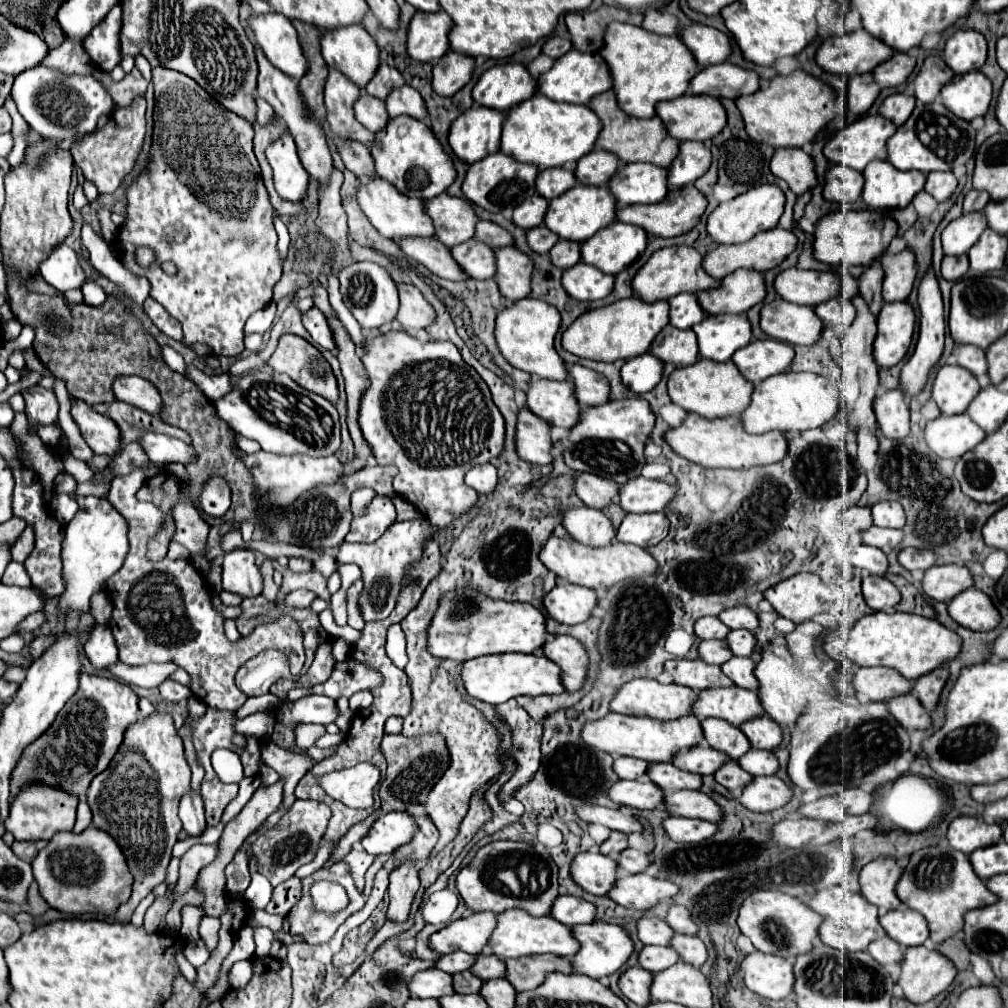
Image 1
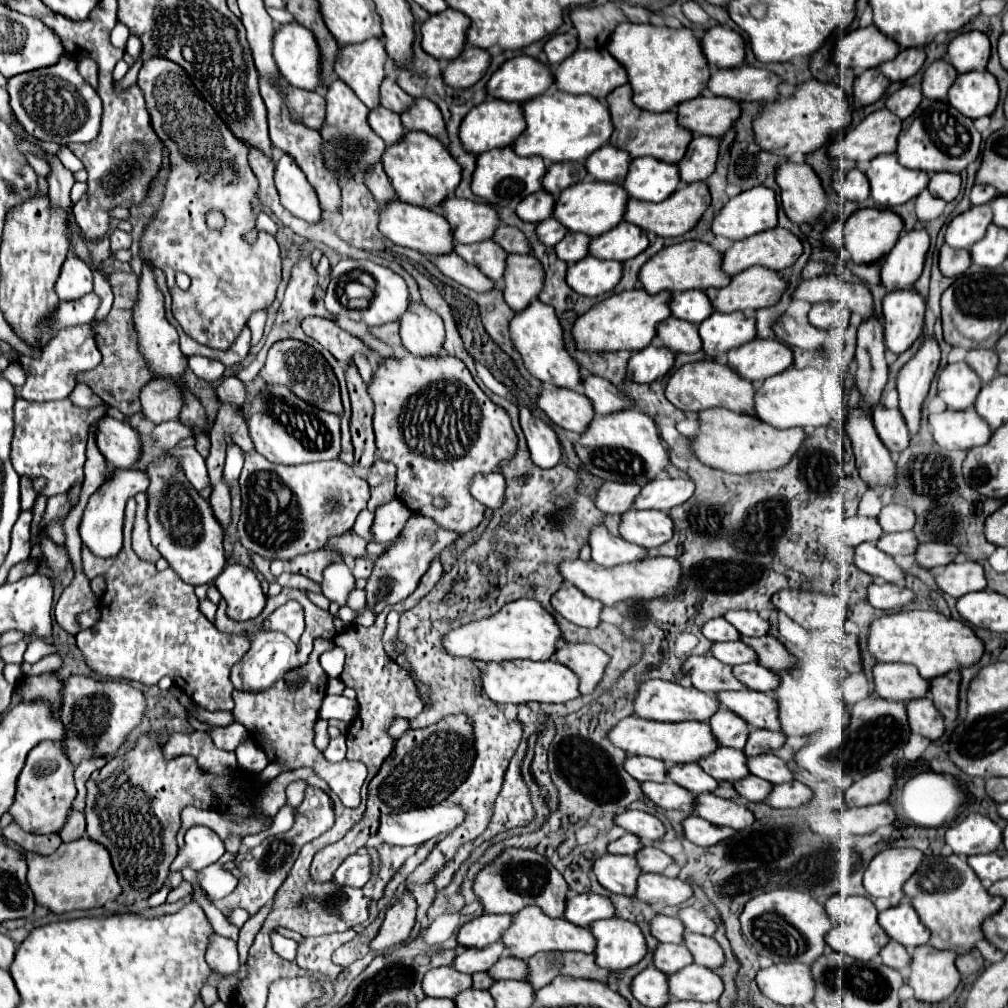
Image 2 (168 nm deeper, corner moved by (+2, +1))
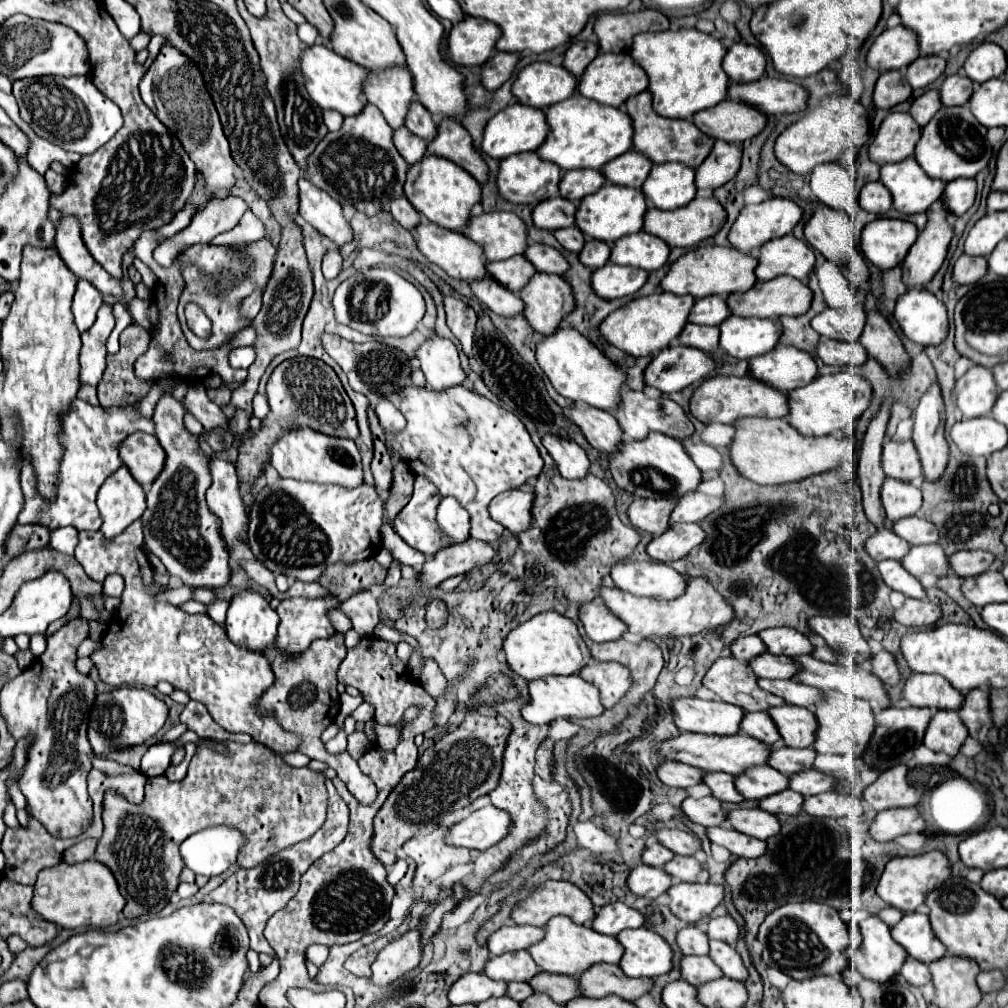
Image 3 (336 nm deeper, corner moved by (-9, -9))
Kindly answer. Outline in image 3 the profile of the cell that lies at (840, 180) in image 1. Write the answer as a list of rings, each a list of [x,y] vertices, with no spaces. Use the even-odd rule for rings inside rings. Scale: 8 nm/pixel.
[[[867,182],[861,190],[859,204],[867,212],[883,216],[891,208],[891,194],[881,182]]]

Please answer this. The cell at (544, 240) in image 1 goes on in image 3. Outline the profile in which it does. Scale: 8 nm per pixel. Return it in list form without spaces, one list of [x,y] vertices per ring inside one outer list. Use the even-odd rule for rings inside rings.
[[[575,226],[555,230],[553,234],[555,234],[557,242],[559,242],[565,250],[569,250],[569,252],[579,252],[579,250],[583,248],[583,244],[585,244],[585,236],[583,236],[583,232],[581,232],[579,228],[575,228]]]

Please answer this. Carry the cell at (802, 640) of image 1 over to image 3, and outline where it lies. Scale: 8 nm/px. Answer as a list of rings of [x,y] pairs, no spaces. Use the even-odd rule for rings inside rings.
[[[881,650],[877,654],[871,656],[869,660],[869,670],[885,684],[885,686],[895,686],[899,680],[901,680],[901,674],[899,674],[899,668],[895,664],[895,658],[887,652],[887,650]]]

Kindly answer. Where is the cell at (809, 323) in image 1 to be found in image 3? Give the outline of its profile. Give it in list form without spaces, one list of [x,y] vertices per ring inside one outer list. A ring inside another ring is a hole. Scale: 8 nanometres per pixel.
[[[821,338],[817,342],[817,356],[831,366],[861,366],[867,360],[867,350],[855,342],[839,342]]]

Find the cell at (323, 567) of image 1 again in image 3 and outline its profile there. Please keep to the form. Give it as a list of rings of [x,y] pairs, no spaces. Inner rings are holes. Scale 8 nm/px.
[[[369,590],[353,594],[339,604],[339,610],[353,622],[353,630],[361,636],[373,634],[373,628],[379,624],[379,606]]]

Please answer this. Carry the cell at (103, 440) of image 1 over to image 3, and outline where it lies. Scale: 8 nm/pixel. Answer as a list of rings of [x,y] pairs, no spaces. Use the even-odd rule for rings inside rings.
[[[133,432],[119,446],[119,456],[129,468],[131,476],[143,486],[149,488],[151,482],[159,476],[165,462],[165,452],[153,434]]]

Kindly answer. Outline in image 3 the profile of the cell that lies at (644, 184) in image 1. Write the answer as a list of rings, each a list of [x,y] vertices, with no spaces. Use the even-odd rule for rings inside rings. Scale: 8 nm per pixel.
[[[677,162],[657,164],[643,184],[643,194],[659,210],[675,210],[695,198],[695,172]]]

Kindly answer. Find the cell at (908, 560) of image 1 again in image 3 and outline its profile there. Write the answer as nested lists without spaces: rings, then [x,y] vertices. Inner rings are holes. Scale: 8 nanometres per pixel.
[[[965,550],[965,552],[955,552],[955,556],[949,556],[949,568],[953,574],[967,578],[985,572],[993,562],[993,556],[983,550]]]

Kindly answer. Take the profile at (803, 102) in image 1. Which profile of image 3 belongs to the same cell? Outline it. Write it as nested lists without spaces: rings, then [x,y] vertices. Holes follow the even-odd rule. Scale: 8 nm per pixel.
[[[847,94],[831,96],[821,102],[815,110],[807,112],[803,118],[787,126],[777,142],[775,156],[795,174],[809,174],[817,164],[837,162],[845,152],[859,152],[861,146],[869,140],[869,126],[865,108]]]

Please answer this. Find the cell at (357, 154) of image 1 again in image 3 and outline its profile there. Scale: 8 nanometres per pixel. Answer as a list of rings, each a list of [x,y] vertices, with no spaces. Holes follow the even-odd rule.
[[[399,196],[391,202],[391,214],[407,230],[413,230],[419,224],[419,214],[405,196]]]

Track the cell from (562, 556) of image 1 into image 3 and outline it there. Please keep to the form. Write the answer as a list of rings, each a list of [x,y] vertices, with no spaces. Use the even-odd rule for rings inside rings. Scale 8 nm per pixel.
[[[701,576],[687,578],[687,588],[685,588],[683,596],[679,596],[675,600],[655,600],[655,598],[631,596],[629,592],[623,592],[621,588],[607,588],[607,586],[599,588],[599,596],[603,598],[603,604],[615,616],[619,616],[631,632],[637,632],[641,638],[649,638],[649,636],[691,636],[691,634],[697,634],[705,628],[717,628],[721,624],[727,624],[733,618],[731,606]]]

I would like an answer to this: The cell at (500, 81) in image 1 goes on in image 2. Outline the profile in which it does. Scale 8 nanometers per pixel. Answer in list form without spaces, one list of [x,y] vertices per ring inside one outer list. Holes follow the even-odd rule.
[[[514,56],[506,60],[490,78],[488,94],[508,102],[526,102],[552,88],[550,68],[532,56]]]

